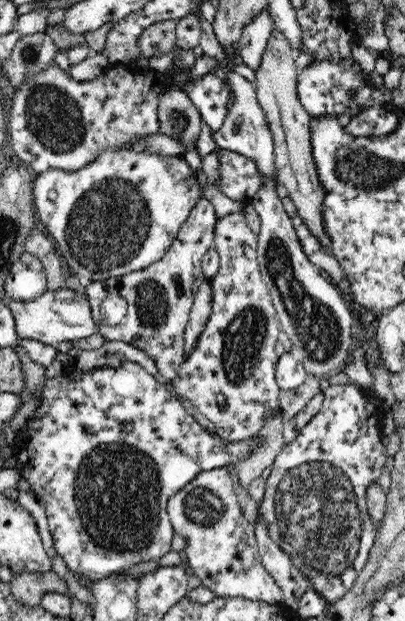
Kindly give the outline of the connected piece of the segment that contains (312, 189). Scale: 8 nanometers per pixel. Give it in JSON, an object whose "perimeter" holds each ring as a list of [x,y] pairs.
{"perimeter":[[[275,28],[268,40],[263,54],[260,56],[259,66],[254,70],[257,100],[260,108],[266,113],[269,127],[273,131],[275,141],[275,168],[278,182],[283,183],[288,190],[299,215],[303,217],[303,223],[307,223],[309,231],[319,237],[319,241],[331,250],[330,238],[322,223],[321,207],[325,200],[325,194],[320,187],[316,164],[313,160],[310,123],[313,119],[297,93],[297,53],[291,48],[287,37]]]}

